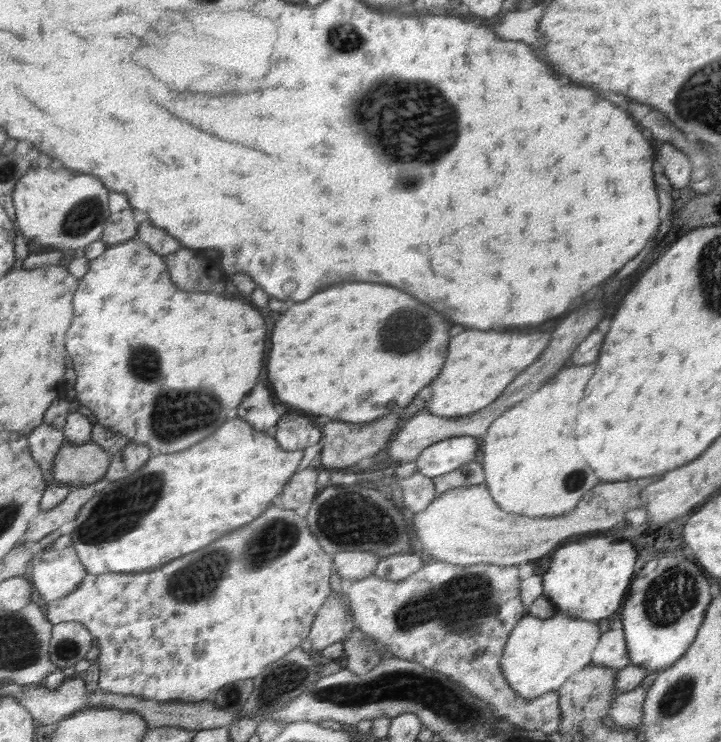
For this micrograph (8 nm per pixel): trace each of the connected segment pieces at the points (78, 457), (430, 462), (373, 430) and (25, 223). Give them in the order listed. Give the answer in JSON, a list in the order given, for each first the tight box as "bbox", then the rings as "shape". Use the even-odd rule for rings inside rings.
[{"bbox":[55,442,114,488],"shape":[[[94,442],[83,445],[65,444],[61,447],[60,454],[57,454],[55,460],[55,484],[62,483],[66,485],[76,486],[77,488],[93,485],[94,482],[106,478],[108,471],[111,469],[111,464],[114,455],[107,449]]]},{"bbox":[415,437,478,478],"shape":[[[450,437],[425,448],[415,460],[416,466],[428,478],[442,477],[475,460],[478,449],[476,437]]]},{"bbox":[319,414,400,471],"shape":[[[390,414],[377,418],[374,422],[362,422],[350,424],[350,422],[336,422],[332,420],[324,421],[323,440],[319,458],[324,468],[329,471],[336,468],[348,468],[354,466],[364,459],[370,460],[381,450],[386,448],[388,440],[394,436],[396,428],[400,426],[400,414]]]},{"bbox":[12,164,112,240],"shape":[[[60,164],[60,168],[56,170],[54,166],[40,166],[33,168],[18,184],[15,193],[12,195],[17,207],[17,221],[18,229],[21,234],[30,236],[30,240],[34,240],[36,236],[42,236],[48,230],[60,230],[60,226],[68,220],[70,212],[76,210],[78,206],[90,202],[96,198],[96,226],[106,222],[110,212],[110,198],[112,190],[106,188],[106,184],[92,174],[84,174],[83,172],[76,172],[74,169],[68,169]]]}]

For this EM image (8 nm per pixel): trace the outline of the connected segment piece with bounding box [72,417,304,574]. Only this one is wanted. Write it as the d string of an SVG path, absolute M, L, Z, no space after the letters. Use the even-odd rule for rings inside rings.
M237 417L236 419L226 422L212 438L200 442L198 446L184 450L182 454L160 454L153 455L149 464L142 470L135 472L128 478L122 480L110 481L110 484L93 500L84 506L80 516L74 521L73 537L76 548L79 550L80 558L92 574L106 573L139 573L142 571L152 571L172 562L173 560L187 556L187 554L195 553L206 546L210 546L212 542L224 538L226 534L230 534L232 530L238 530L240 526L252 522L254 518L258 518L268 506L272 504L272 500L276 496L280 496L285 484L292 478L292 475L299 470L299 465L302 464L303 450L285 451L279 446L279 443L271 435L267 435L265 431L256 430L251 423Z

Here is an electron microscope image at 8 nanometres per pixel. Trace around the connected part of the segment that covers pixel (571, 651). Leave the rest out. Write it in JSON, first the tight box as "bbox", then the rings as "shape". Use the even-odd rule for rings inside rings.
{"bbox":[500,612,600,699],"shape":[[[559,612],[552,618],[540,619],[530,614],[516,624],[503,649],[503,658],[500,661],[504,678],[508,686],[522,698],[533,699],[543,694],[561,689],[579,670],[586,669],[591,664],[592,657],[600,637],[600,628],[597,622],[588,622],[576,618],[568,618]]]}

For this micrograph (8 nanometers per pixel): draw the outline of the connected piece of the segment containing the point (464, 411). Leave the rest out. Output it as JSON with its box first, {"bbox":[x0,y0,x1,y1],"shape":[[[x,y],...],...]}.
{"bbox":[425,330,550,419],"shape":[[[466,330],[454,336],[448,362],[444,362],[444,374],[432,382],[432,399],[428,400],[425,410],[439,417],[458,419],[486,409],[522,370],[538,360],[549,345],[550,336],[548,332],[506,334],[494,330]]]}

